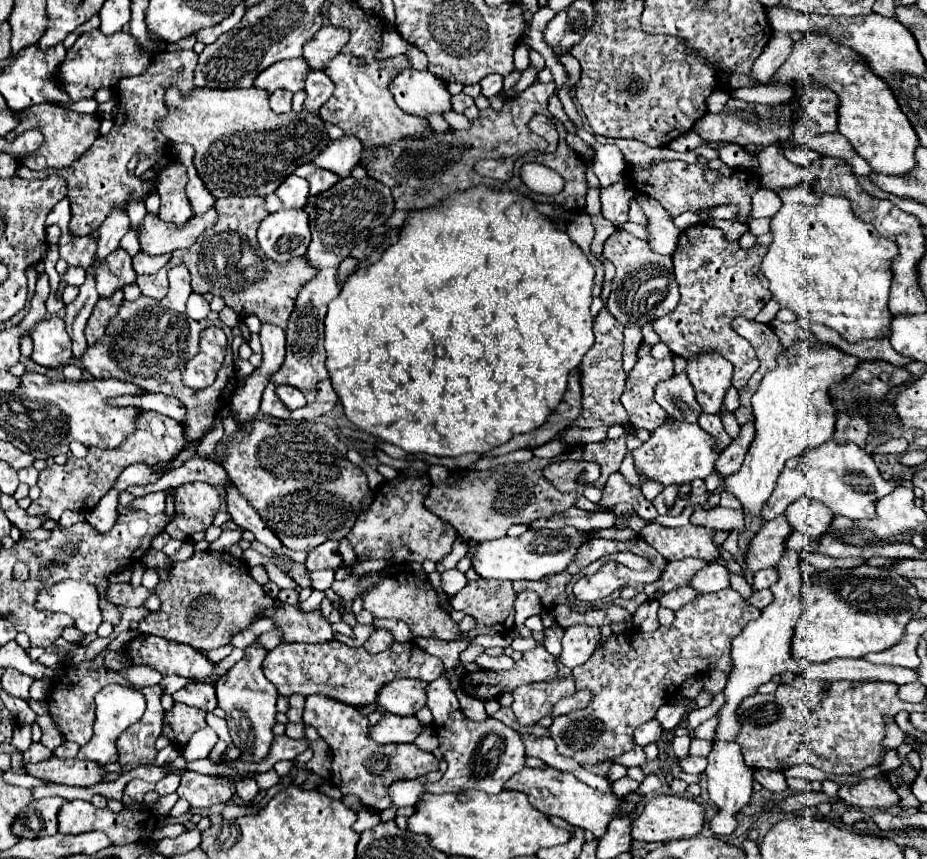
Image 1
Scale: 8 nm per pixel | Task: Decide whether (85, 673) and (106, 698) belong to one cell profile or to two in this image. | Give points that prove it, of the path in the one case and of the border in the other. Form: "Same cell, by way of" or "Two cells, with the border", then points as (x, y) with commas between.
Two cells, with the border (80, 746), (86, 745), (93, 738), (96, 711), (95, 695), (99, 691), (101, 691), (103, 687), (106, 687), (107, 685), (113, 683), (117, 684)

